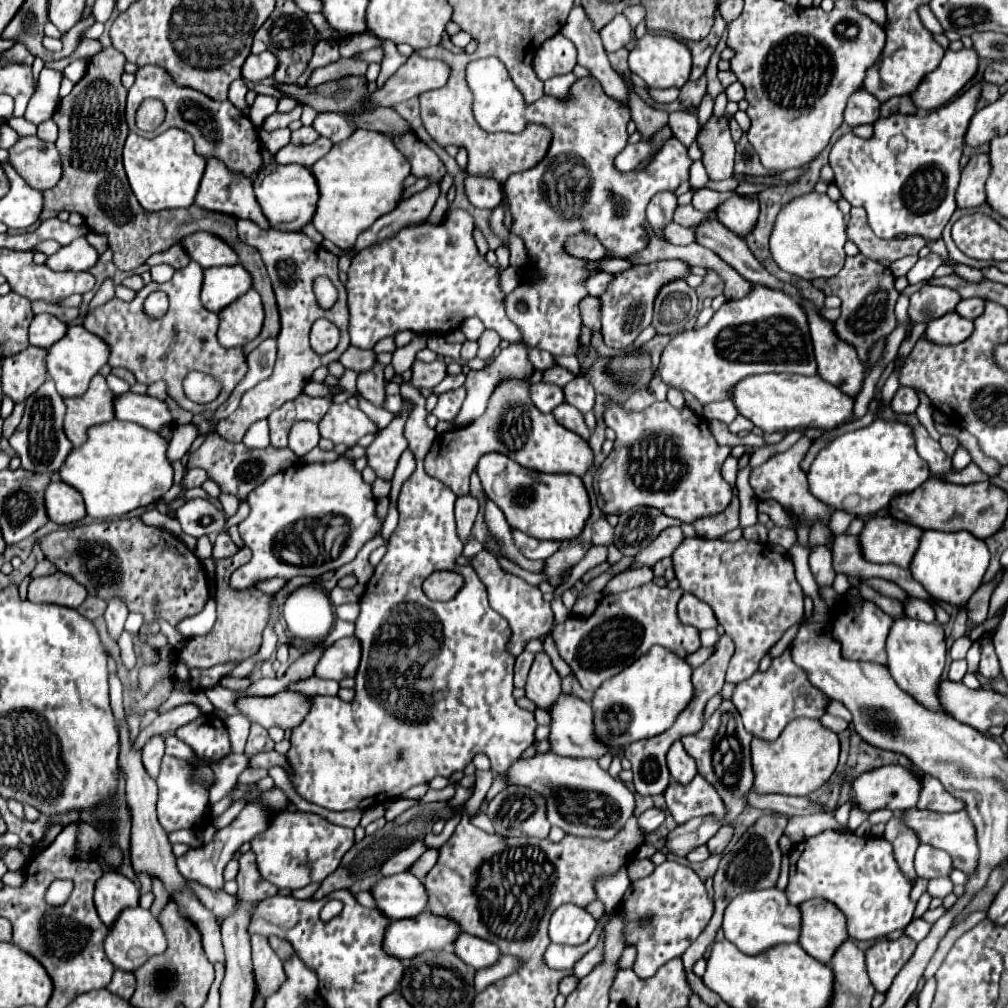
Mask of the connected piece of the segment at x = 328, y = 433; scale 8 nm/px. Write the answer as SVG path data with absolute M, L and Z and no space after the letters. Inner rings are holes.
M346 402L332 404L320 420L320 436L334 444L344 444L346 448L354 448L362 436L376 430L378 426L374 420L370 420L360 408L350 408Z

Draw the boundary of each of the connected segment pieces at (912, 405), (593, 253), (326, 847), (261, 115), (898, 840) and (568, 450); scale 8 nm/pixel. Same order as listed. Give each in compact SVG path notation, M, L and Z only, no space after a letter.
M900 386L892 398L892 410L898 414L910 414L918 408L918 396L910 386Z
M578 234L576 238L570 238L568 240L568 252L572 254L572 256L582 256L582 258L600 258L600 256L604 256L604 248L602 248L602 244L596 240L596 238L592 238L592 236L588 236L588 234Z
M278 812L272 818L270 828L258 834L252 840L252 852L256 854L258 872L264 880L274 884L276 888L294 890L304 888L310 882L322 882L328 874L332 874L342 856L354 844L354 830L330 824L328 820L308 814L308 812Z
M258 96L250 108L250 120L260 126L272 112L276 112L276 98L274 96Z
M890 818L890 822L886 824L884 838L892 844L894 858L898 862L904 878L908 878L910 884L916 884L916 880L918 880L918 874L914 870L914 852L918 848L916 834L910 828L906 828L898 818Z
M518 380L498 386L496 394L492 394L488 402L486 412L470 426L438 436L424 460L424 468L430 476L452 488L454 494L462 496L470 492L470 474L486 452L502 452L520 466L536 472L574 474L578 478L582 478L594 464L594 450L590 448L588 440L560 426L552 414L542 414L536 410L528 396L528 386Z

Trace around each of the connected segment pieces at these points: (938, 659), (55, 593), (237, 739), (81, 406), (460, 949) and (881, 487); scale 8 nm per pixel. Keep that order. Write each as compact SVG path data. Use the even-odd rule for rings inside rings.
M900 616L892 618L892 630L886 640L886 654L888 654L888 670L892 678L898 682L902 690L912 694L920 704L924 704L930 710L942 710L934 690L936 684L940 682L942 670L944 670L944 660L946 660L946 640L944 640L944 630L938 622L926 624L920 620L914 620L910 616Z
M64 572L34 578L28 586L28 600L32 602L78 608L86 600L86 596L88 596L86 588L82 584L76 584L76 580Z
M236 714L236 716L230 716L224 724L226 724L226 730L228 730L230 742L232 742L232 752L244 752L248 730L250 730L250 722Z
M96 374L84 396L64 400L68 406L64 430L74 446L82 446L88 440L90 426L104 424L116 418L112 410L114 398L116 394L108 388L106 378L102 374Z
M460 934L458 940L454 942L454 952L458 958L462 958L466 964L470 964L476 970L494 966L500 958L500 950L492 942L484 942L482 938L470 936L470 934Z
M876 418L870 426L846 432L840 438L836 438L828 448L818 452L808 470L808 490L818 500L836 510L846 510L854 516L874 516L886 506L890 506L890 502L896 496L916 490L926 478L928 478L928 464L916 452L912 430L900 422L886 422Z

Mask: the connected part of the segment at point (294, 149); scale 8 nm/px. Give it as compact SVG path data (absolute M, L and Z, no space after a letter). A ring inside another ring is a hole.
M318 138L314 144L306 144L306 146L288 144L276 152L274 162L280 162L280 164L290 162L290 164L300 164L300 166L312 168L314 162L318 158L322 158L324 154L328 154L330 148L332 148L332 142L328 138Z

